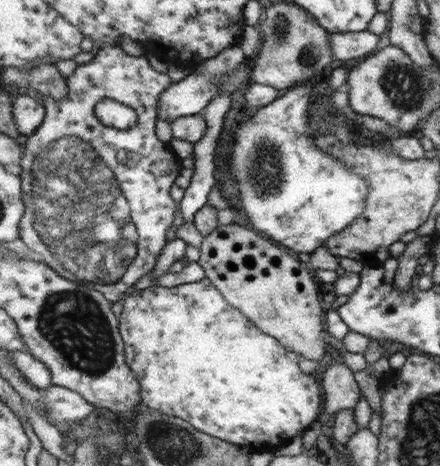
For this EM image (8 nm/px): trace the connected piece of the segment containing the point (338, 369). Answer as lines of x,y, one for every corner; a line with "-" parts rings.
337,357
328,362
319,373
327,393
324,405
326,415
334,414
337,410
353,409
361,393
346,365

